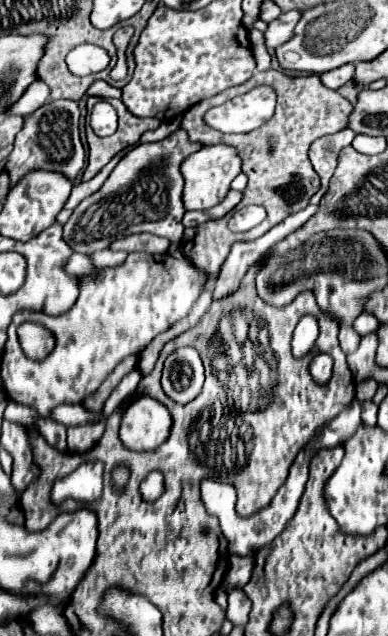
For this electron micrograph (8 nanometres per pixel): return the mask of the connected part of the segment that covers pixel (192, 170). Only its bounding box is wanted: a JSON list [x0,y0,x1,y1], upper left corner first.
[181,145,241,211]

